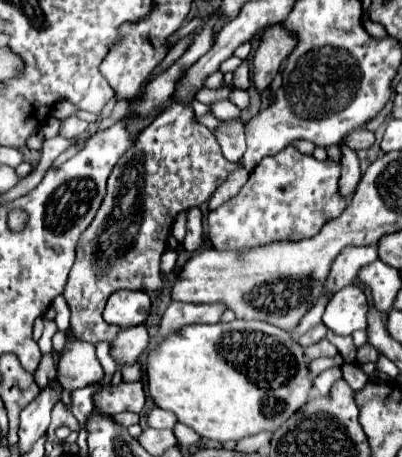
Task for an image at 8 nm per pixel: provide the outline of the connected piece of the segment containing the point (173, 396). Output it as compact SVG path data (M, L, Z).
M234 319L232 323L214 323L214 325L194 325L194 327L186 327L186 331L178 333L178 335L170 335L170 339L164 339L152 353L148 359L148 391L150 397L154 399L154 403L160 409L172 411L180 423L192 427L198 435L202 435L204 439L210 441L240 441L244 437L250 435L258 435L262 431L276 431L288 417L292 417L298 409L302 409L308 403L308 397L312 393L312 375L310 375L310 367L308 361L304 357L304 349L302 345L290 337L288 331L282 331L270 323L264 321L238 321Z

